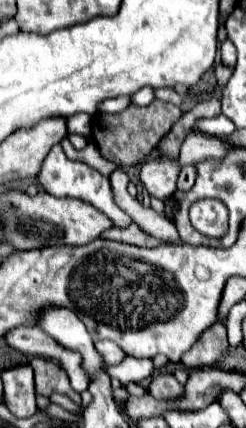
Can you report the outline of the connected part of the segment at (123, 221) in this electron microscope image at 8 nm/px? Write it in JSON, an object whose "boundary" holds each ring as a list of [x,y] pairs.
{"boundary":[[[60,143],[50,149],[48,157],[42,163],[42,169],[40,169],[36,181],[50,195],[56,195],[56,197],[76,197],[80,201],[86,201],[86,203],[94,205],[96,209],[100,209],[102,213],[106,213],[114,221],[116,227],[128,227],[132,223],[132,219],[112,201],[112,189],[110,189],[108,177],[100,175],[96,169],[90,169],[86,163],[68,159],[66,153],[62,151]]]}

